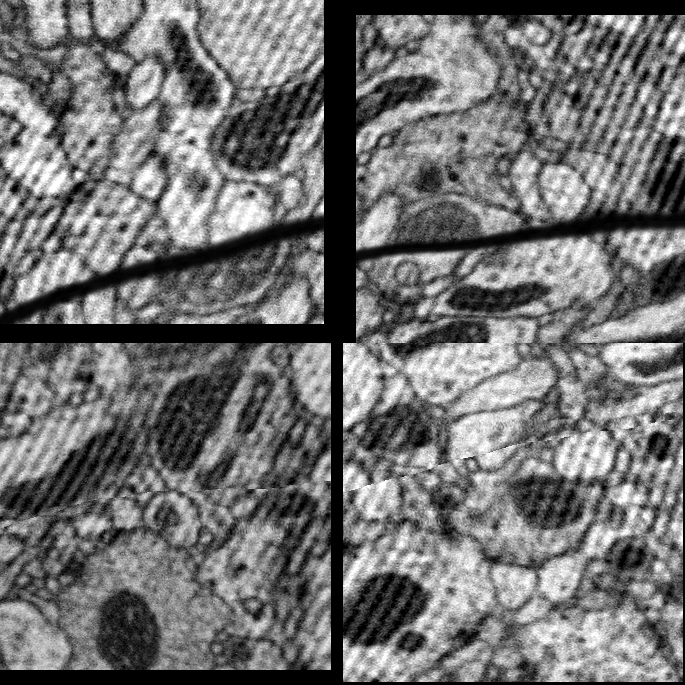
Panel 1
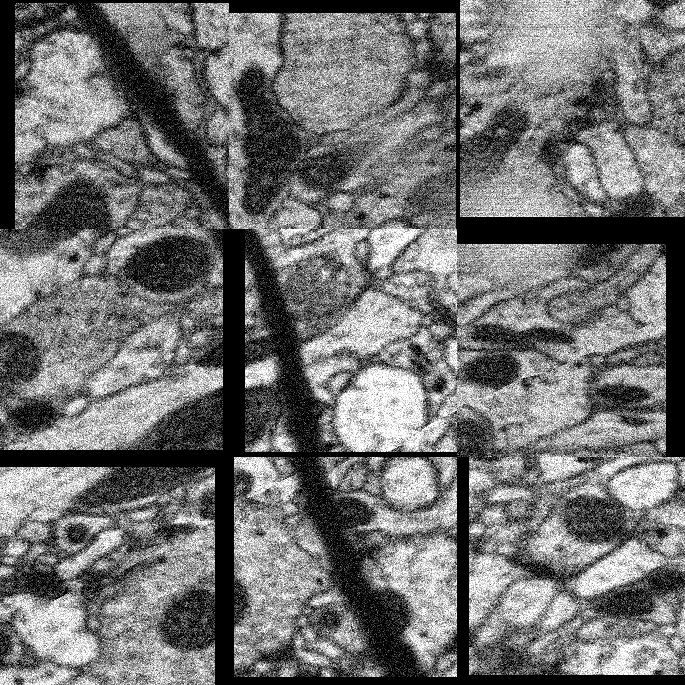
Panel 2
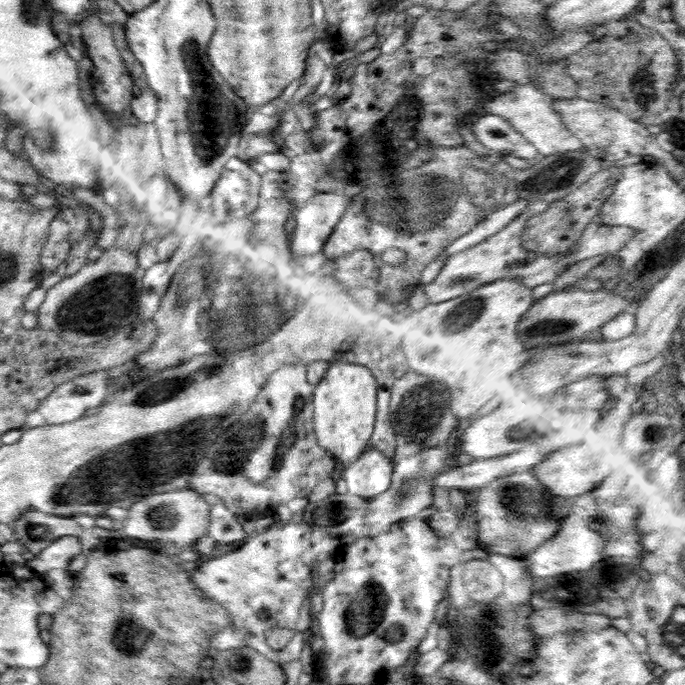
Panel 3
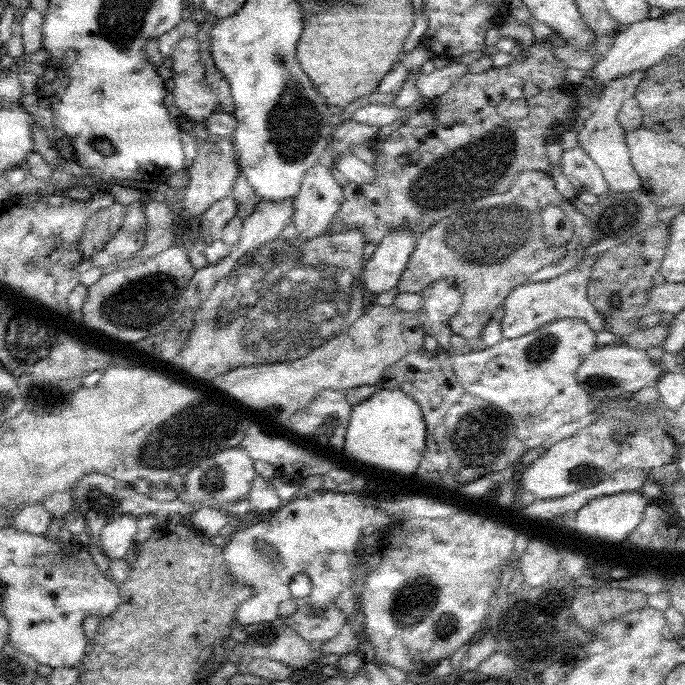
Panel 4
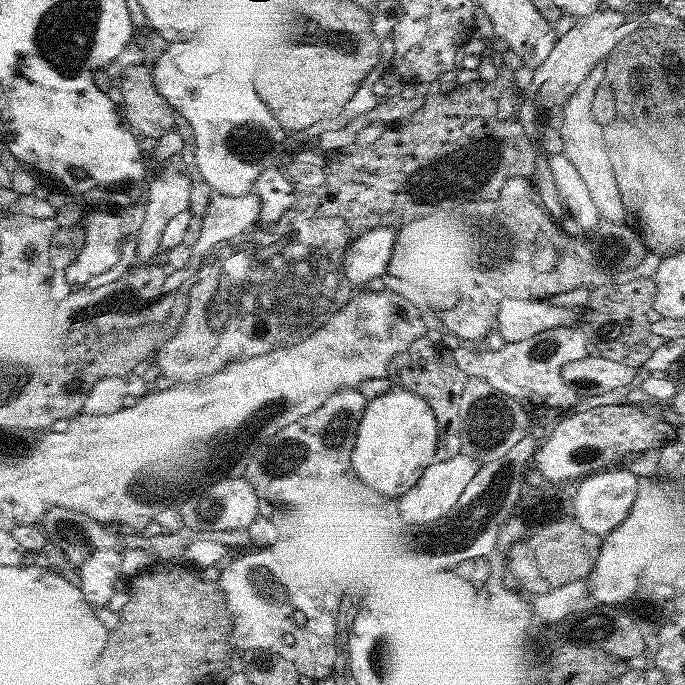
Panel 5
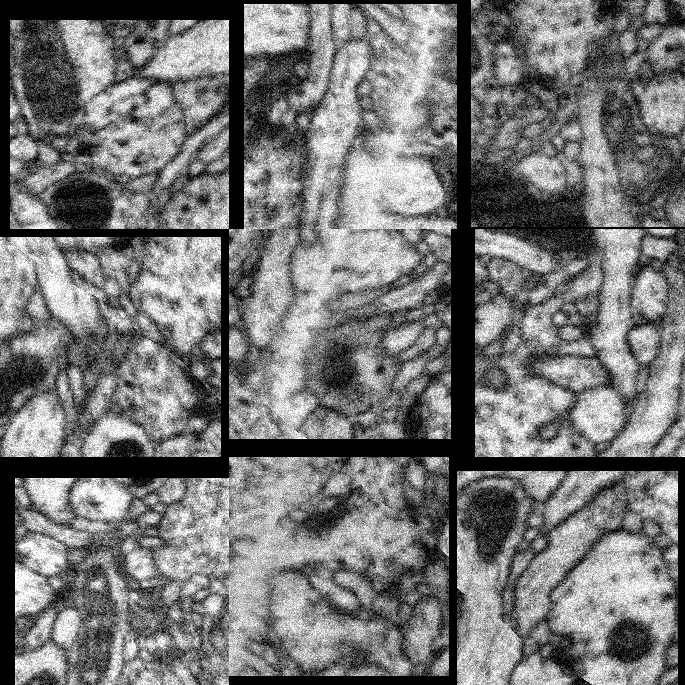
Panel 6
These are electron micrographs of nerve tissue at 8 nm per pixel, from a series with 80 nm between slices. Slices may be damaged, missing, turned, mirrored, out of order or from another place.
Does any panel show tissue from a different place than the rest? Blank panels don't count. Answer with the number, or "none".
6

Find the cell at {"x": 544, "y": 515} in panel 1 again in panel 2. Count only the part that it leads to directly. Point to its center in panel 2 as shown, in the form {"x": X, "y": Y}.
{"x": 588, "y": 524}

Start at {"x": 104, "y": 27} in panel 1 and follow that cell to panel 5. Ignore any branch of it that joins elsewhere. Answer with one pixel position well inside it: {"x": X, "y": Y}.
{"x": 176, "y": 3}

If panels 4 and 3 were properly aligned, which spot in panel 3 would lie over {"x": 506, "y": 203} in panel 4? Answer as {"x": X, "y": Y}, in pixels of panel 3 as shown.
{"x": 421, "y": 178}

